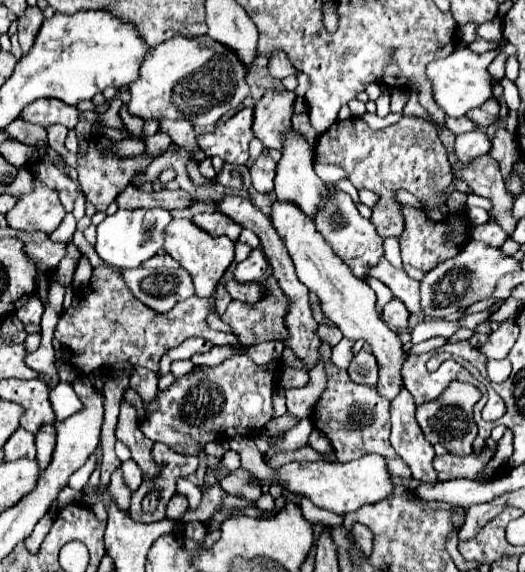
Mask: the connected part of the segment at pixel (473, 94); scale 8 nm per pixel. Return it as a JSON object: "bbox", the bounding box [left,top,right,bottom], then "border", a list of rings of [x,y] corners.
{"bbox":[426,47,500,117],"border":[[[458,47],[446,59],[440,59],[440,61],[434,61],[428,65],[426,73],[434,85],[434,99],[448,117],[462,117],[470,109],[480,107],[486,99],[492,97],[492,75],[488,73],[488,65],[492,63],[492,59],[498,53],[500,53],[500,49],[478,55],[478,53],[470,51],[468,47],[464,47],[464,49]]]}

